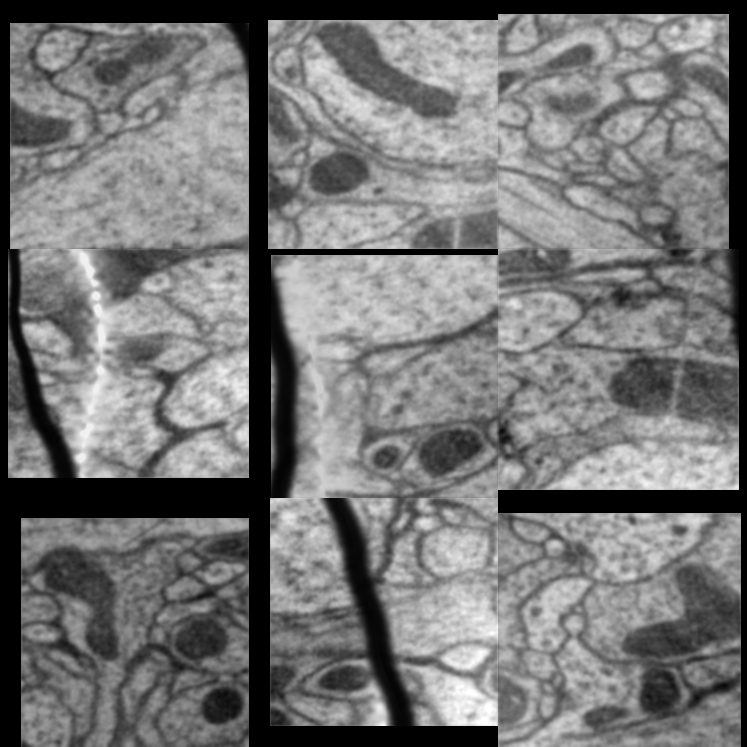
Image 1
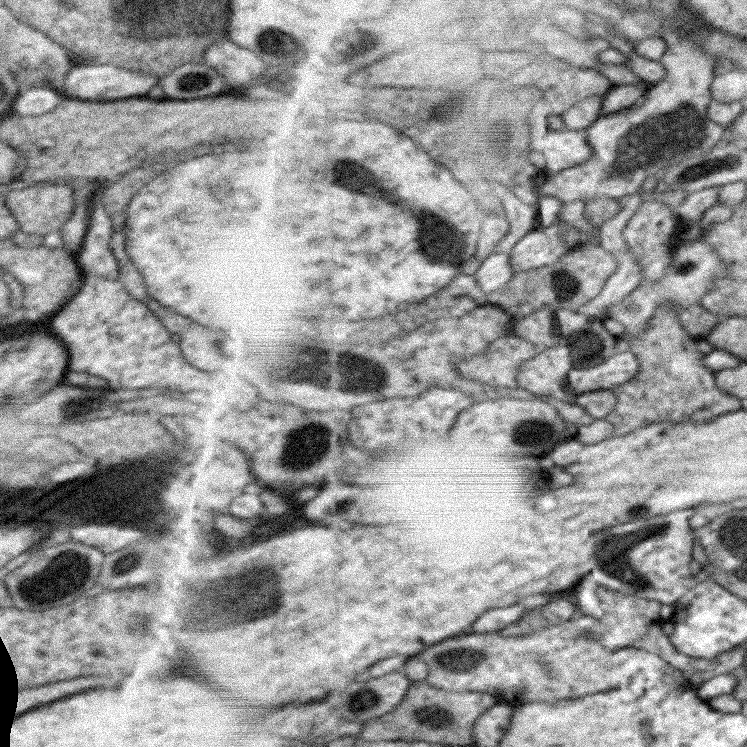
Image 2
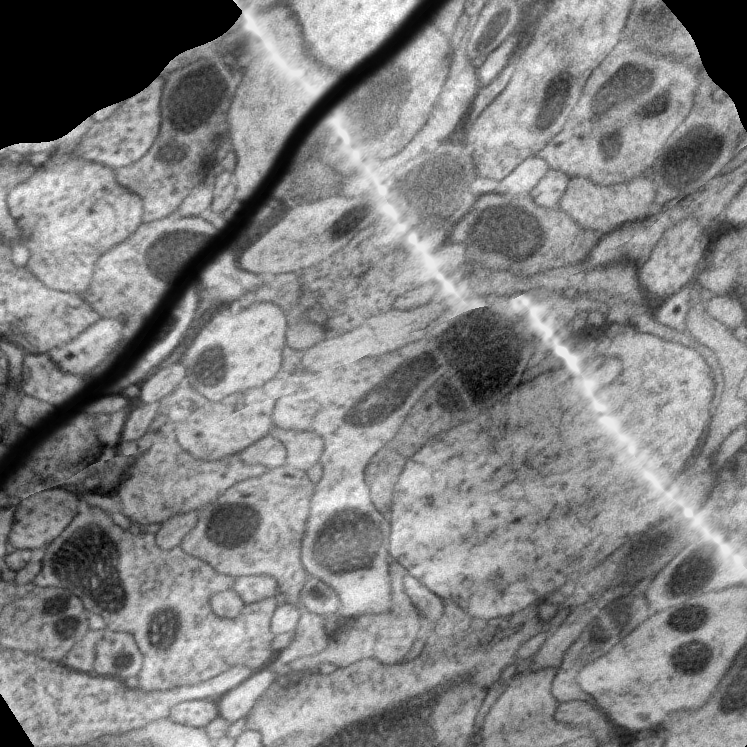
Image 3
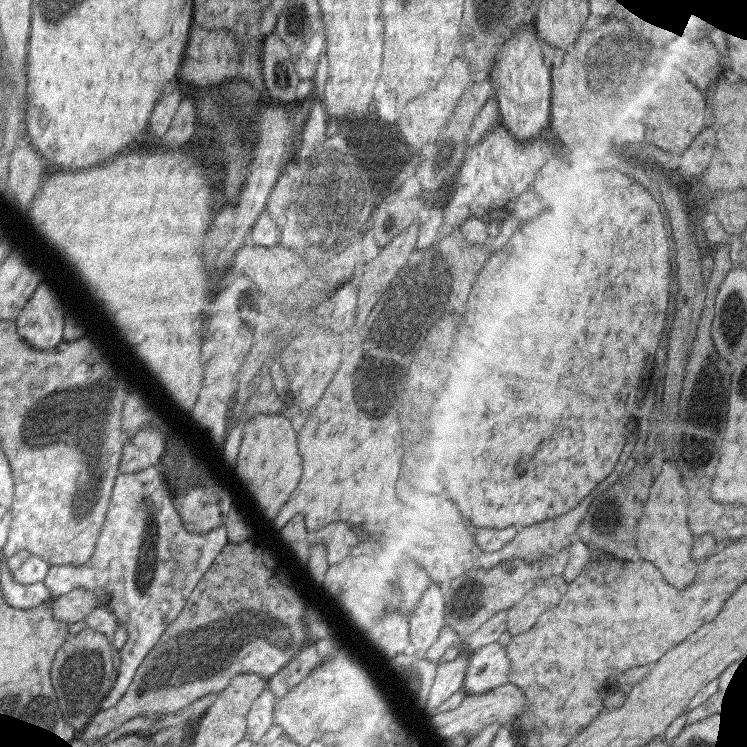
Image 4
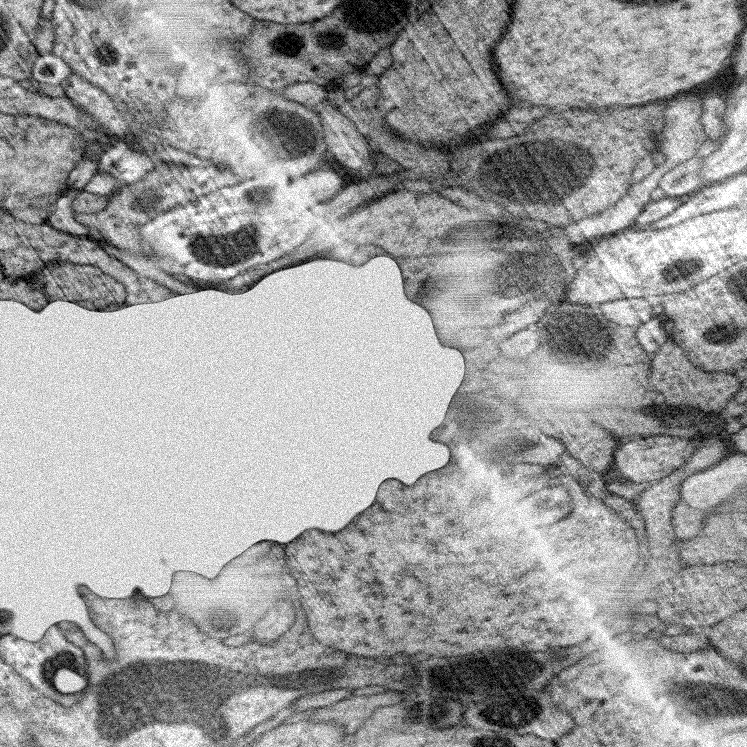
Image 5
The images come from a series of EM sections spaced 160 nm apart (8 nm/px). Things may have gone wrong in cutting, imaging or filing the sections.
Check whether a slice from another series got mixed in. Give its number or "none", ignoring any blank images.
none

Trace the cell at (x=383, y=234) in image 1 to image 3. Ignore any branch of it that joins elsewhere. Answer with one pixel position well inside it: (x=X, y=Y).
(x=522, y=717)

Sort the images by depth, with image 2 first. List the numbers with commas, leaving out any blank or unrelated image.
2, 1, 4, 3, 5

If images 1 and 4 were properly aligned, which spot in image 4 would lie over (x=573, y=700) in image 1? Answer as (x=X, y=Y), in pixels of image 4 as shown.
(x=107, y=593)

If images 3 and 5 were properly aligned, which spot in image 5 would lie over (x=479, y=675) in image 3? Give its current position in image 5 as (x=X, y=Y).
(x=290, y=686)

